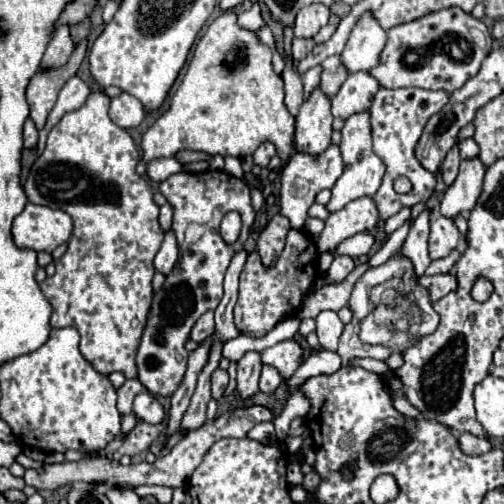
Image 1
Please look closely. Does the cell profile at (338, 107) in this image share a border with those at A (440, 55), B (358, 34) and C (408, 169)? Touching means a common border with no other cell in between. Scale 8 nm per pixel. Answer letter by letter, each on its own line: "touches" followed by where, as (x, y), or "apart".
A: touches (375, 78)
B: touches (358, 71)
C: touches (373, 97)

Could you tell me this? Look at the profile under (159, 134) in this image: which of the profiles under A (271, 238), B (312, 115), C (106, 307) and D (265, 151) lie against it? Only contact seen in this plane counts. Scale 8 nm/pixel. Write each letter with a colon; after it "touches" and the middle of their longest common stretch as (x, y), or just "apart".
A: apart
B: touches (294, 134)
C: touches (140, 154)
D: touches (264, 142)

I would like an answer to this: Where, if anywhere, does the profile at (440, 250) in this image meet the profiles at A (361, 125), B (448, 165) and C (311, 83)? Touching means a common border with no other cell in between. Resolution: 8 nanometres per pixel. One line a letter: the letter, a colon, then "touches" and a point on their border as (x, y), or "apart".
A: apart
B: apart
C: apart

